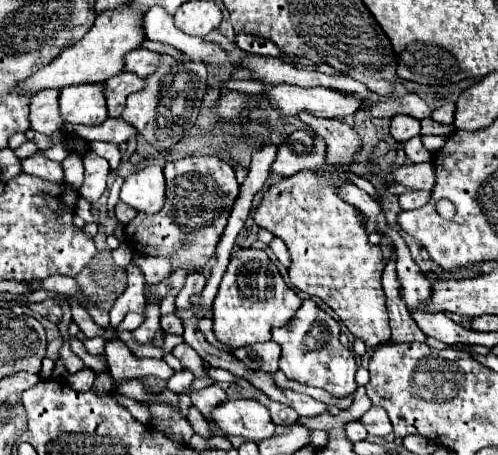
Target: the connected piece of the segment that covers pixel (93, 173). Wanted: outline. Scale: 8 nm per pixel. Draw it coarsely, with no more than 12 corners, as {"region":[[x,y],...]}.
{"region":[[94,152],[84,154],[80,196],[92,204],[106,190],[110,166]]}

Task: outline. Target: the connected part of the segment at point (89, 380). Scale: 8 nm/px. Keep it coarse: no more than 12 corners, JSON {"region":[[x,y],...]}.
{"region":[[90,368],[70,374],[68,384],[78,392],[90,390],[94,374]]}

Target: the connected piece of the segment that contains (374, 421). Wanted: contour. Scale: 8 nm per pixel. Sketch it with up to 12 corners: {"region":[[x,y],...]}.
{"region":[[372,406],[360,422],[368,434],[386,436],[392,422],[384,410]]}

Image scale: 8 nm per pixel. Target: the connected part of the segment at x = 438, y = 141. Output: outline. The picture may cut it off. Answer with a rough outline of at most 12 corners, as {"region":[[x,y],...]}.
{"region":[[422,136],[426,150],[434,154],[448,136]]}

